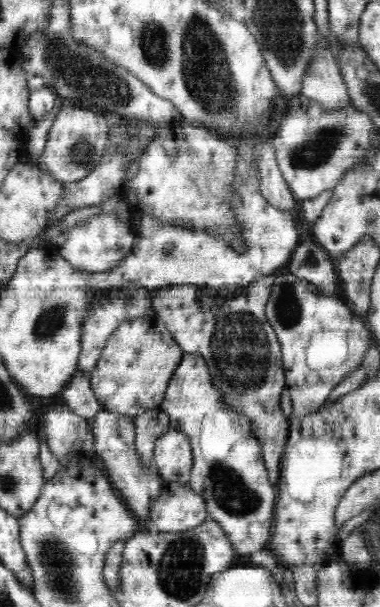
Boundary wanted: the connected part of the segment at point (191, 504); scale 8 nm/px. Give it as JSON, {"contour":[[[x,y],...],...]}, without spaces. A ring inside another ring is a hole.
{"contour":[[[163,484],[163,492],[149,510],[149,526],[158,532],[184,532],[199,526],[208,517],[205,499],[190,486]]]}

